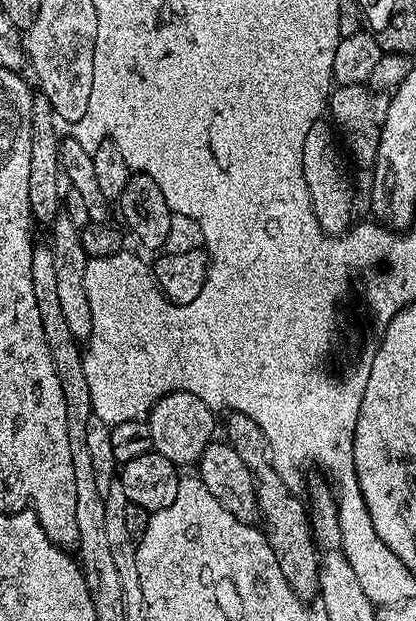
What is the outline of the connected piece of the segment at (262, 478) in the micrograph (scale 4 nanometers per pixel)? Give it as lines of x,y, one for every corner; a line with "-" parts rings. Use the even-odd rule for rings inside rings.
227,413
226,434
229,445
244,460
249,470
254,471
256,493
258,496
259,513
266,517
264,533
274,549
276,564
280,564
280,572
284,572
284,580
296,591
299,598
303,600
314,600
319,597
318,581
320,580
320,547
315,541
314,531
311,529
311,515
308,513
307,503
301,502
296,495
290,491
290,486
278,475
278,470
270,466
266,459
268,447
262,429
246,414

